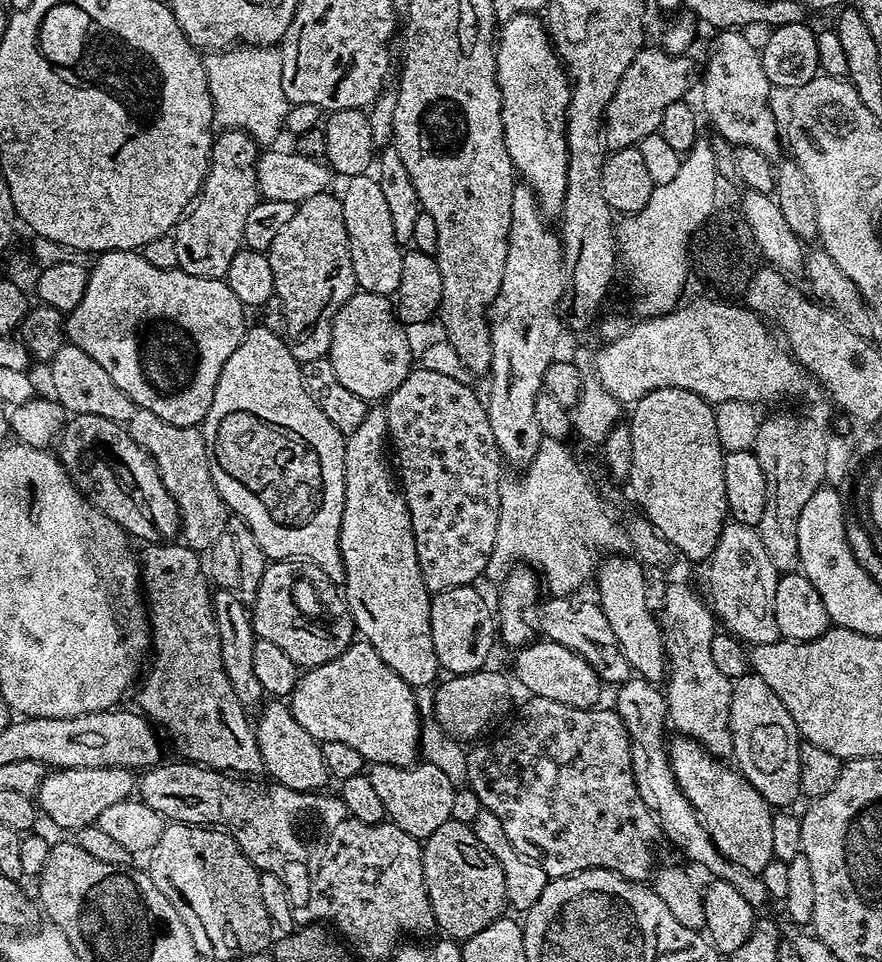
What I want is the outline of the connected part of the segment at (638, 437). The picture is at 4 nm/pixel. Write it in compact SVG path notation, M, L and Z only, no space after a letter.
M663 388L662 390L654 390L642 397L641 400L636 401L631 409L631 412L633 411L632 420L630 419L632 437L634 438L634 462L630 462L630 474L626 484L627 487L632 487L632 496L636 499L637 506L641 508L637 509L669 541L680 556L684 555L688 560L700 560L700 562L707 561L708 557L712 555L714 546L718 546L718 538L722 534L726 521L729 519L728 503L726 502L726 482L724 481L725 451L719 444L713 409L713 405L709 404L707 400L703 400L702 397L690 390Z

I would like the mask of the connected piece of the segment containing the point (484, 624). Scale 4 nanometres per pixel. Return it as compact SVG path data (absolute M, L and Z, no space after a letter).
M458 586L450 590L442 590L432 596L430 606L430 634L434 638L434 654L438 654L438 662L445 673L453 676L468 675L483 669L489 662L488 655L492 647L498 644L498 620L494 608L484 601L484 596L476 586Z

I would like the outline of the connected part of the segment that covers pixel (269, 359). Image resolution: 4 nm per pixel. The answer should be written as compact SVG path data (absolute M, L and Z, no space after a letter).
M263 326L249 327L239 346L226 358L210 410L202 431L210 474L218 494L254 534L269 561L312 560L337 586L344 583L344 563L340 553L340 527L344 509L344 441L341 434L318 410L314 398L302 386L300 361L284 345L284 337Z

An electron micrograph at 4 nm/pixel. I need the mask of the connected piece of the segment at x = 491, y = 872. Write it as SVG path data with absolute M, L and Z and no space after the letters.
M450 819L446 826L438 826L438 830L423 841L422 847L422 870L430 906L434 910L437 929L445 937L457 942L469 940L478 934L478 930L486 930L486 926L505 915L508 899L502 866L498 866L498 858L474 838L472 825Z

